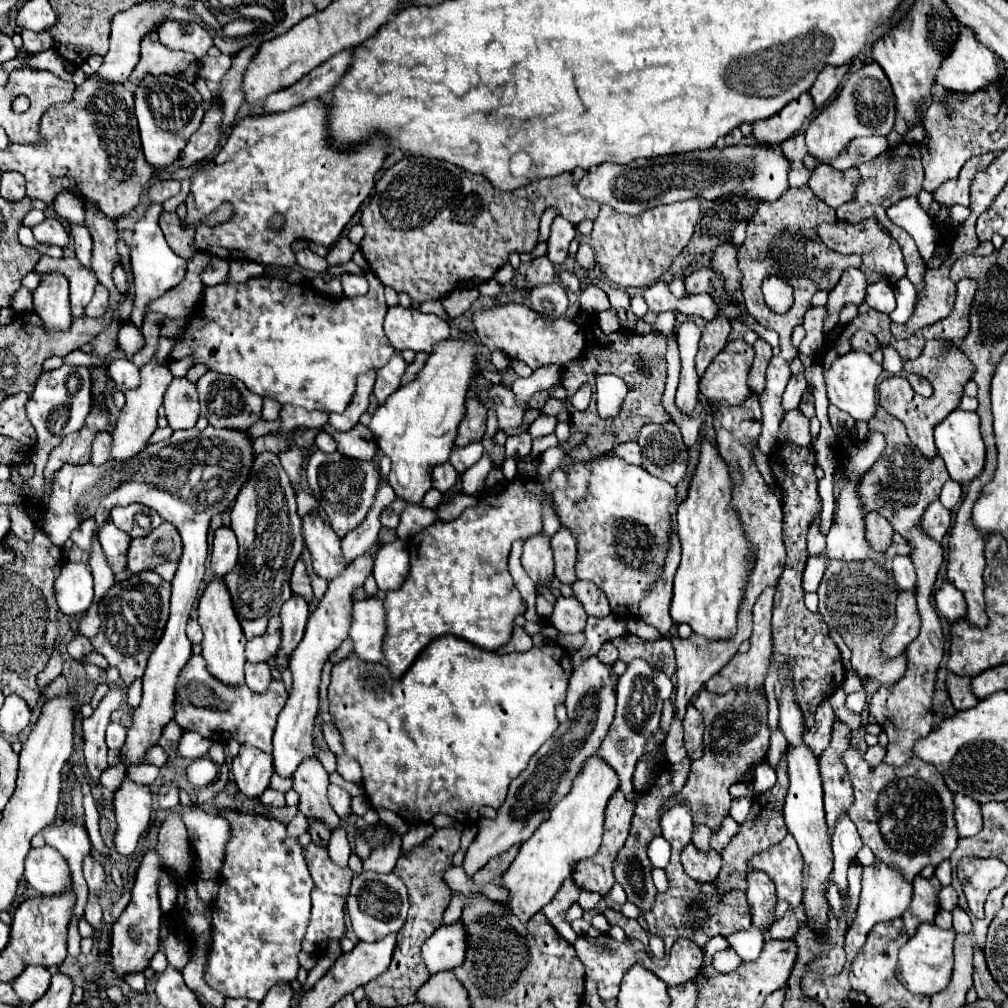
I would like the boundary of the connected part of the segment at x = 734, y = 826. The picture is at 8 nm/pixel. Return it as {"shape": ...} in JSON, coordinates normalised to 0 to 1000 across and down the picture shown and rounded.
{"shape":[[[724,810],[722,812],[718,812],[718,815],[716,815],[716,819],[710,823],[710,825],[706,825],[706,831],[704,831],[704,839],[708,841],[708,843],[718,843],[718,839],[724,835],[724,831],[730,827],[730,823],[734,821],[734,817],[732,815],[728,815]]]}

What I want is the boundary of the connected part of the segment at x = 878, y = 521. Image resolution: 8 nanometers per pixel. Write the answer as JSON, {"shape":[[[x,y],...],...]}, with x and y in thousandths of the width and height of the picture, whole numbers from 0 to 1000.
{"shape":[[[863,508],[859,512],[859,536],[869,548],[879,548],[879,544],[885,540],[885,522],[881,516],[869,508]]]}

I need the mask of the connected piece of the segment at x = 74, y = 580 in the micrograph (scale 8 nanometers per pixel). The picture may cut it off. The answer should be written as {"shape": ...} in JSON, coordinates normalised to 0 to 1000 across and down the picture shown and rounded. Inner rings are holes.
{"shape":[[[65,558],[54,579],[54,591],[58,603],[65,611],[75,611],[87,605],[93,593],[93,575],[85,560]]]}

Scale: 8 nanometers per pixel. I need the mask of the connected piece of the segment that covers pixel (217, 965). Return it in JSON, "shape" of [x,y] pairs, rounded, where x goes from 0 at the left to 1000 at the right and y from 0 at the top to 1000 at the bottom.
{"shape":[[[220,804],[228,817],[230,829],[222,841],[222,859],[218,863],[218,887],[210,899],[212,937],[208,956],[204,962],[204,976],[226,990],[250,990],[260,994],[262,986],[278,972],[294,972],[298,935],[308,913],[308,885],[310,871],[302,859],[296,831],[286,829],[284,817],[262,812],[258,808],[238,808],[234,804]]]}

